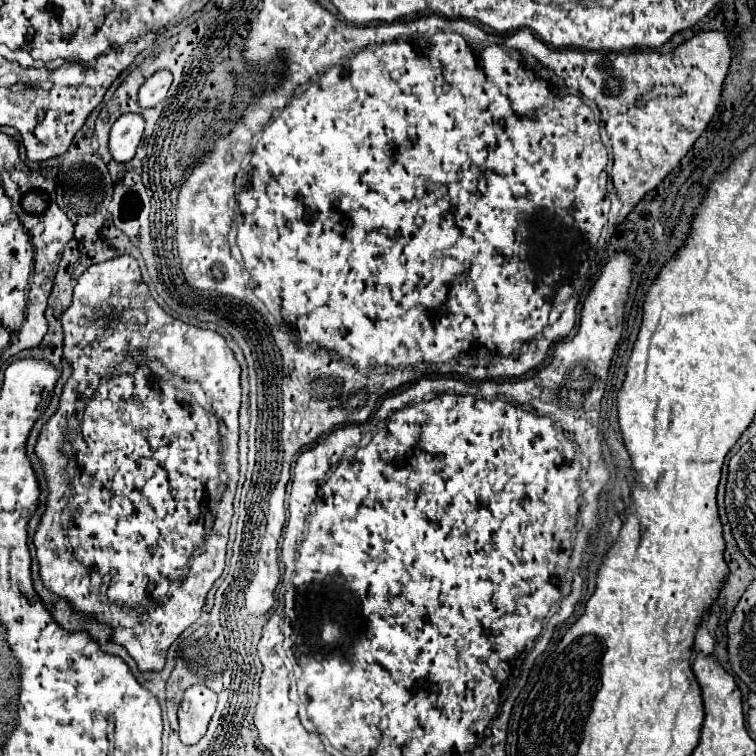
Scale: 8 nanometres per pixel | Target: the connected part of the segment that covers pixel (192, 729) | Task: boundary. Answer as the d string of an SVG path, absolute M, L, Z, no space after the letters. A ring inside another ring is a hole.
M192 685L186 689L180 709L178 709L178 723L180 723L180 741L184 745L196 745L208 727L208 721L216 709L216 693L204 685Z

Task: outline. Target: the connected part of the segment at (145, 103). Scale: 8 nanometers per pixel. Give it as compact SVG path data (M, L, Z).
M158 71L154 73L138 91L138 105L142 109L150 109L156 107L168 93L172 83L172 75L168 71Z

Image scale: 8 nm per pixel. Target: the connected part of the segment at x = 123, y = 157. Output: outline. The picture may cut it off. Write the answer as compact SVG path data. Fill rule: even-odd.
M122 115L110 131L110 155L116 163L128 163L144 133L144 119L140 115Z

